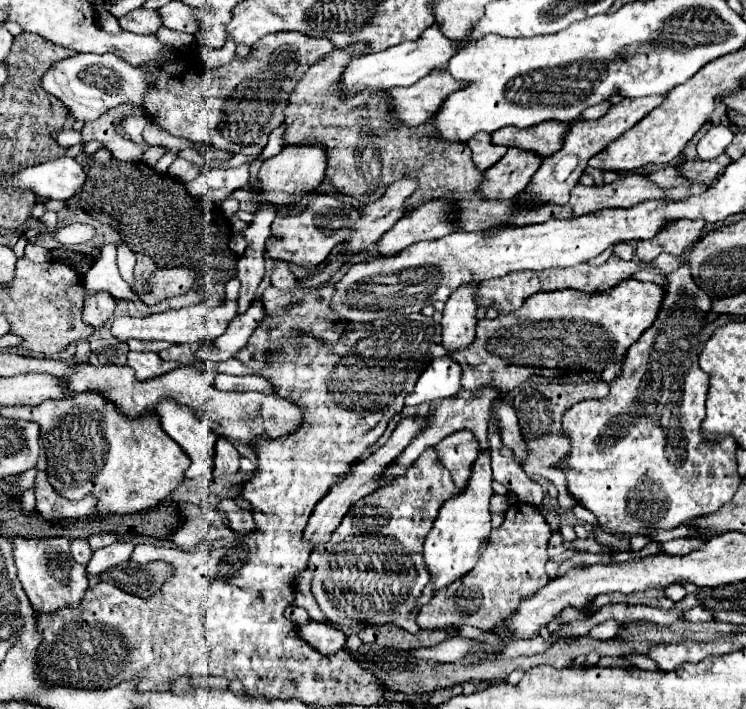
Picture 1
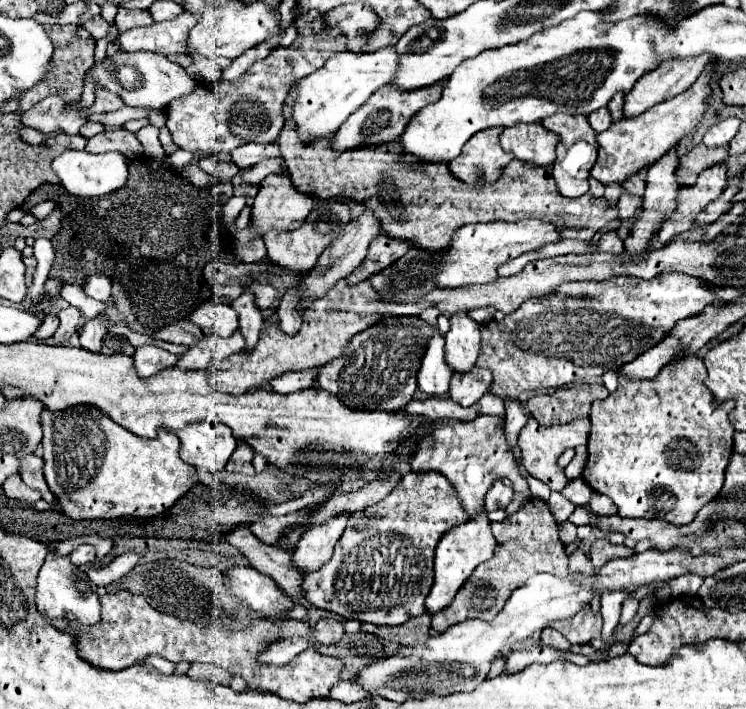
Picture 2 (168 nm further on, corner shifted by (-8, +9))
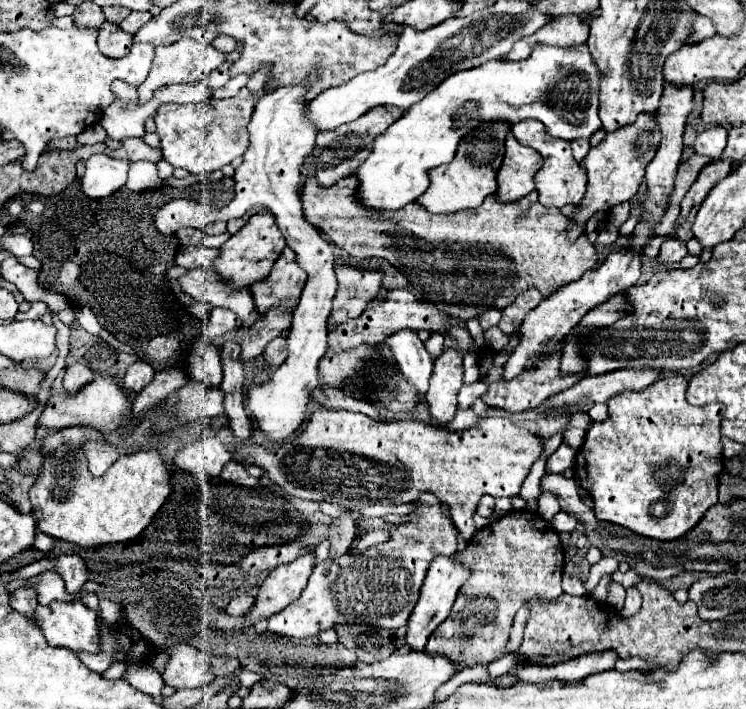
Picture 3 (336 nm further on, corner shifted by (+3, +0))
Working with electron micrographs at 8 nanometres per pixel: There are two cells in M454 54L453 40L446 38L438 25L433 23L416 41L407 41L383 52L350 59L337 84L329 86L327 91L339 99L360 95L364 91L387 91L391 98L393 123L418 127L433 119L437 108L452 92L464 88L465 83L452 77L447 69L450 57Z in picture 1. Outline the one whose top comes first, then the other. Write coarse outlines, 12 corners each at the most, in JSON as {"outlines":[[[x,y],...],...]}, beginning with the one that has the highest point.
{"outlines":[[[438,25],[416,41],[350,59],[329,95],[412,86],[447,69]],[[445,69],[392,88],[391,120],[421,126],[464,85]]]}

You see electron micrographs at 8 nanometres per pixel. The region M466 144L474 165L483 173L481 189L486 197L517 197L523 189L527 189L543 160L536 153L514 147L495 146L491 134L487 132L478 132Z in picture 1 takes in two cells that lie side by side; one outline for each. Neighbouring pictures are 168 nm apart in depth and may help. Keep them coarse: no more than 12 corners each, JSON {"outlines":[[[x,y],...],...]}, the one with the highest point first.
{"outlines":[[[478,132],[466,144],[482,173],[507,152],[495,146],[491,134]],[[507,147],[483,173],[484,196],[517,197],[542,160]]]}

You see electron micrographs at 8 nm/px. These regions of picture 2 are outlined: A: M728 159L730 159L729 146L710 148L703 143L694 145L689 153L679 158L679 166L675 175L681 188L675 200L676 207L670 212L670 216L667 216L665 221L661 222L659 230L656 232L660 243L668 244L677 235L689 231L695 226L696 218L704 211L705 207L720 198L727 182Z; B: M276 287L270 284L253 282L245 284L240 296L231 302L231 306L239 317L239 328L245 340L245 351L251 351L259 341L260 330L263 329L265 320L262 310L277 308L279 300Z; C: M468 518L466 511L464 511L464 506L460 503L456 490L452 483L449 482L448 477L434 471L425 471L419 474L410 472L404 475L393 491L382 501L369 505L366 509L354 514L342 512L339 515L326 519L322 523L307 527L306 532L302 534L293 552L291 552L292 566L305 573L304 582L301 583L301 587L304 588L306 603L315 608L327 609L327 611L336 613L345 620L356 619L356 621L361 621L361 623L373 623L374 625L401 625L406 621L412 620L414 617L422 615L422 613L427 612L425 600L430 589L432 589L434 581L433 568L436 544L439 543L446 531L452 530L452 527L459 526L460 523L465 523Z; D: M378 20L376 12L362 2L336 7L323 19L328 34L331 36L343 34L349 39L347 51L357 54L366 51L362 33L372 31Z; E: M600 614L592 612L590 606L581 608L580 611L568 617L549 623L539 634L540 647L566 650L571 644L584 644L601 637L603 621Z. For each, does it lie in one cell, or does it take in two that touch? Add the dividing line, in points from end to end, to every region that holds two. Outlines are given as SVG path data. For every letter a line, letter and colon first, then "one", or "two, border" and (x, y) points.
A: two, border (726, 162), (718, 162), (708, 166), (693, 183), (681, 187)
B: two, border (245, 288), (247, 287), (251, 291), (255, 304), (261, 310)
C: two, border (351, 514), (333, 546), (329, 559), (318, 569), (305, 574)
D: one
E: two, border (549, 627), (551, 626), (559, 631), (571, 643)

